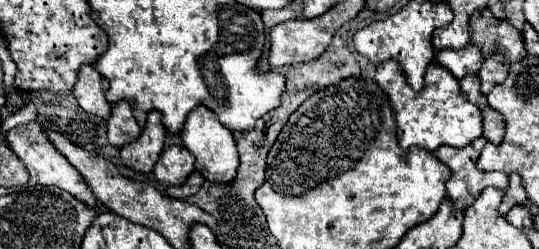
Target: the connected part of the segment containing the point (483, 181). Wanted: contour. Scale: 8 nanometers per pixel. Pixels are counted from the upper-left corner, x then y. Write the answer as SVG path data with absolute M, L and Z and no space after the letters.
M478 138L472 144L468 144L466 148L452 148L452 146L440 146L436 150L436 158L440 162L444 162L452 176L446 182L446 190L448 190L448 198L454 202L456 210L464 210L466 206L470 206L476 196L492 186L498 190L506 190L508 188L508 176L504 172L494 172L494 174L486 174L476 170L476 160L484 148L486 140Z

